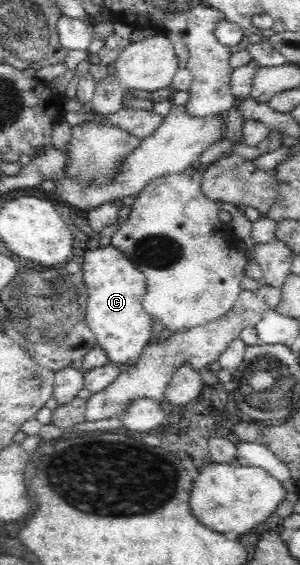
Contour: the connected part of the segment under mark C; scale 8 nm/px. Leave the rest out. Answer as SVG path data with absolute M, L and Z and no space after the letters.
M93 244L93 246L96 246L94 250L88 248L84 254L81 271L87 292L87 325L95 334L97 344L106 353L109 363L133 365L139 359L143 348L151 343L151 317L145 312L142 305L145 294L145 275L140 269L136 269L136 266L115 246L111 244L104 246Z

